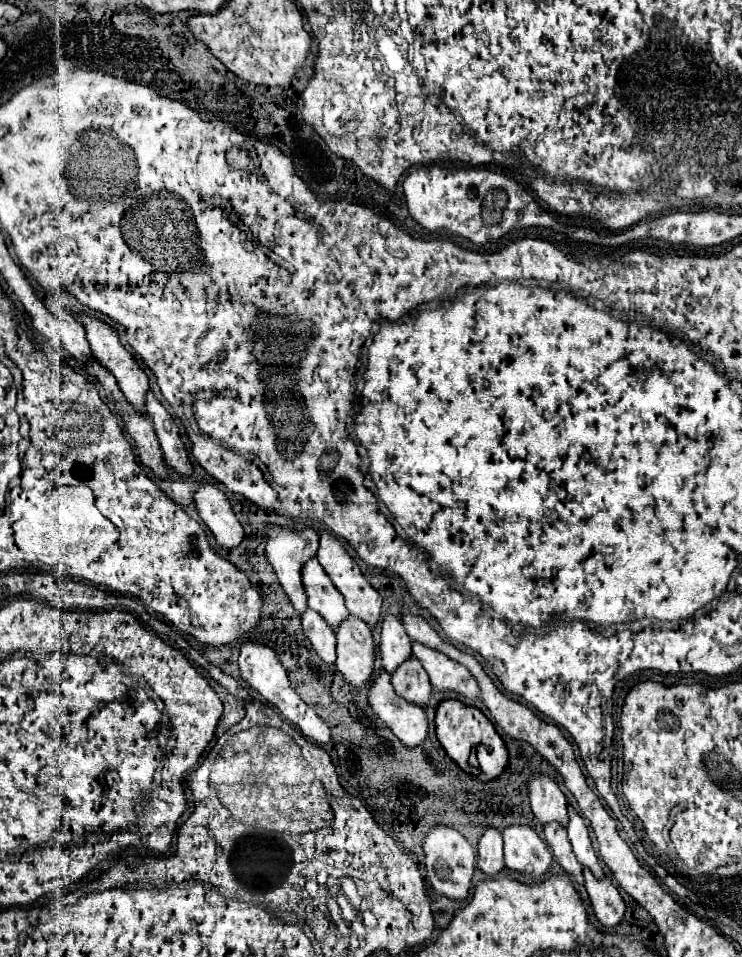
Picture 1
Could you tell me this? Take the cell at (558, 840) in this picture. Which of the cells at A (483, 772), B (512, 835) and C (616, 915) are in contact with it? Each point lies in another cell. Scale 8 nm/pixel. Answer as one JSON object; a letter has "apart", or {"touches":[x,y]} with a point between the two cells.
{"A":"apart","B":{"touches":[548,846]},"C":{"touches":[583,875]}}

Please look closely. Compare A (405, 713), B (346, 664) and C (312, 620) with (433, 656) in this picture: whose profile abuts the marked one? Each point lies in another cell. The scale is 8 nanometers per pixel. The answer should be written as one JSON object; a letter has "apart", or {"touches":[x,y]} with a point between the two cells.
{"A":"apart","B":"apart","C":"apart"}

